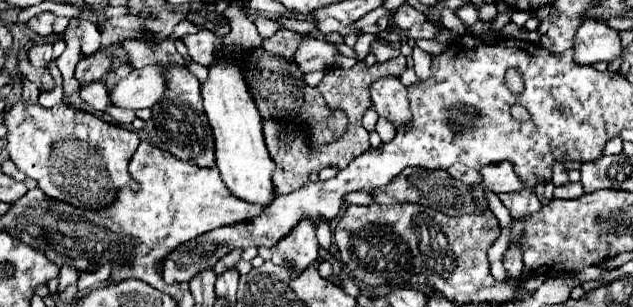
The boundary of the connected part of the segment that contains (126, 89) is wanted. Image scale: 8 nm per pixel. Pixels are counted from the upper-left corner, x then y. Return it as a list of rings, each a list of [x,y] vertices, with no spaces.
[[[152,64],[140,70],[132,70],[124,80],[120,80],[110,90],[110,102],[112,106],[130,110],[150,108],[162,98],[164,90],[166,90],[166,78],[162,70],[156,64]]]

